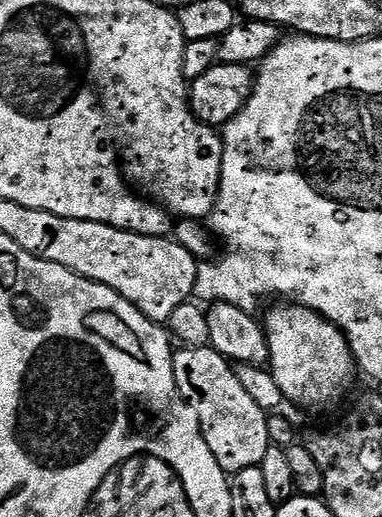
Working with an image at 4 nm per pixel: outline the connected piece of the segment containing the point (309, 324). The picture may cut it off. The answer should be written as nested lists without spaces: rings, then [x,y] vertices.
[[[281,302],[278,308],[270,310],[263,316],[265,337],[269,343],[269,363],[275,382],[279,382],[279,390],[283,390],[286,401],[301,408],[325,408],[333,404],[349,388],[355,373],[353,351],[347,342],[345,333],[340,332],[329,320],[325,320],[315,310],[304,308],[302,304]]]

